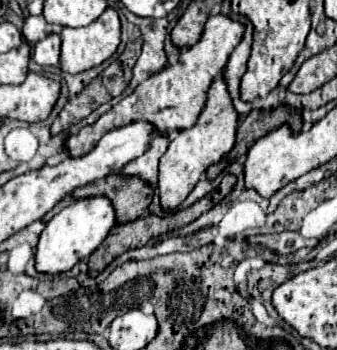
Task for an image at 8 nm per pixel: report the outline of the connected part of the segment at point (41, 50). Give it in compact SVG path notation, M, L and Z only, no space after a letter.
M52 33L44 41L38 41L32 49L32 59L38 65L58 65L60 63L60 37Z

